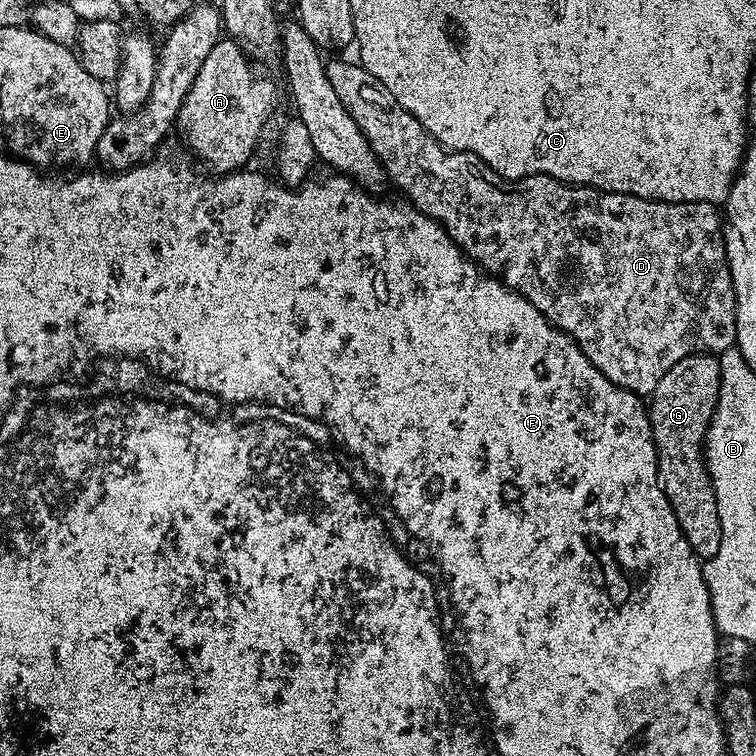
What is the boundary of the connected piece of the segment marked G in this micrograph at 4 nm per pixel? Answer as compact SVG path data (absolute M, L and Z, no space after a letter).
M701 354L687 356L682 362L674 362L666 374L652 391L650 403L647 405L648 421L652 427L652 437L656 443L656 470L659 483L664 489L666 498L674 510L674 518L678 518L678 526L690 542L690 550L699 556L701 561L714 558L720 545L720 525L718 518L718 498L714 494L714 486L708 477L708 467L704 465L704 439L708 433L708 424L718 402L720 393L720 361L715 355Z

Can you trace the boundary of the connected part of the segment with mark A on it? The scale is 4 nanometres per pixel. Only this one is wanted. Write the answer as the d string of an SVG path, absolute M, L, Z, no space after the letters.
M217 40L176 115L181 138L200 155L202 163L213 168L213 173L235 172L247 165L244 163L251 158L260 130L276 104L275 82L259 76L252 67L248 53L235 40Z

